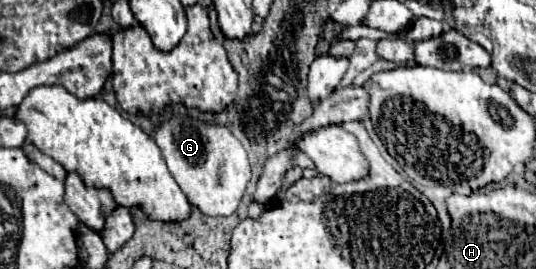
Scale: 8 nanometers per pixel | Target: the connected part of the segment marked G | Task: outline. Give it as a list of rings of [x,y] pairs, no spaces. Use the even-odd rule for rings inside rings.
[[[171,115],[153,129],[151,139],[161,149],[171,177],[193,207],[213,217],[227,217],[237,211],[251,179],[251,165],[243,145],[235,139],[229,127],[201,119],[197,119],[195,125],[189,115]]]

